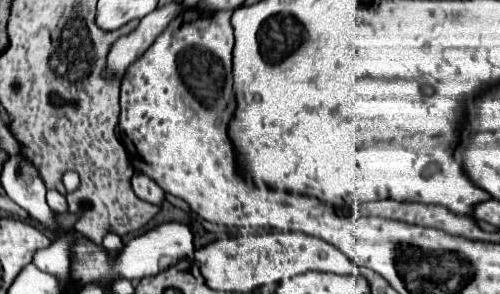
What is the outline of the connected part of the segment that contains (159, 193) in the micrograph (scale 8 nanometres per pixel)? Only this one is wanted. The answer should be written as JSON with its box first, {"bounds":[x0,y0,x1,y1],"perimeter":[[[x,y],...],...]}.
{"bounds":[131,173,165,205],"perimeter":[[[141,173],[133,175],[131,186],[139,199],[143,199],[147,203],[153,203],[153,205],[159,205],[165,197],[165,191],[161,187],[157,187],[155,183],[151,183],[151,179],[147,175],[141,175]]]}

